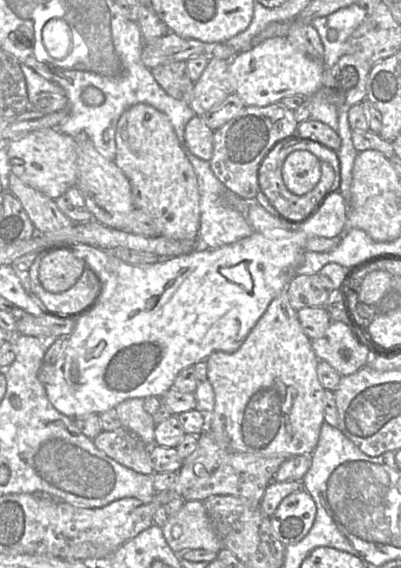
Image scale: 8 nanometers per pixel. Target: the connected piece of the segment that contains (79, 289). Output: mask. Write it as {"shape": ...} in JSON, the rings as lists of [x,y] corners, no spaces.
{"shape":[[[47,249],[37,252],[29,269],[30,287],[34,294],[48,311],[76,313],[87,307],[93,301],[97,288],[93,271],[84,264],[82,277],[71,289],[61,293],[46,291],[39,280],[39,267],[46,253]]]}

